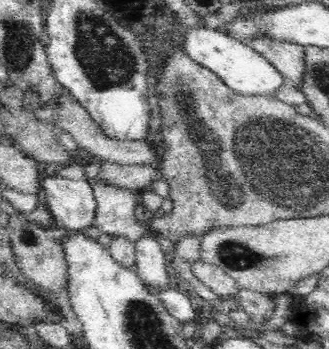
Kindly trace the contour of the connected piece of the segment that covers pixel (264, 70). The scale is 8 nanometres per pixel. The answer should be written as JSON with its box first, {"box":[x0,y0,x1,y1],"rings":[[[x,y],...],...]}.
{"box":[185,27,283,96],"rings":[[[189,27],[186,33],[185,54],[203,68],[218,76],[228,88],[242,96],[273,95],[281,88],[283,77],[250,44],[245,45],[235,38],[225,36],[218,29],[206,30]]]}

